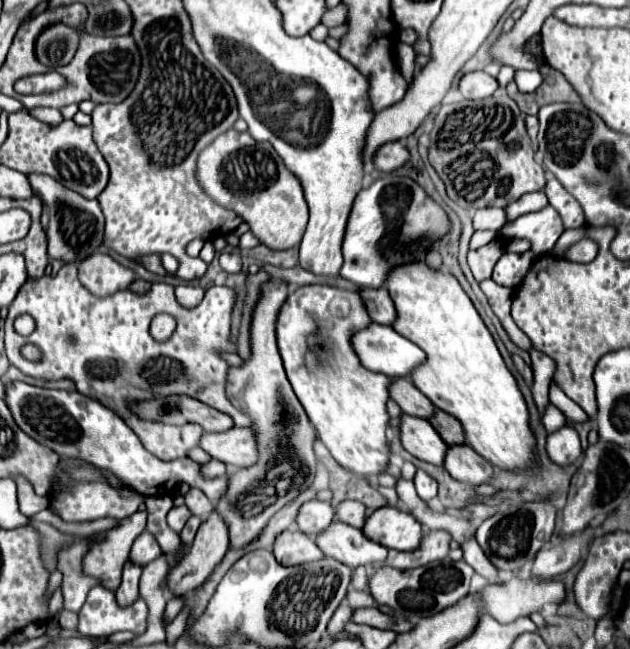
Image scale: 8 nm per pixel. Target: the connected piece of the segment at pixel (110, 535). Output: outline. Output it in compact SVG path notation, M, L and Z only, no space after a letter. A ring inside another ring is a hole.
M135 512L119 522L117 528L105 532L105 544L97 544L89 556L85 556L85 572L107 580L103 586L117 590L121 582L121 568L129 560L135 538L145 530L147 512Z

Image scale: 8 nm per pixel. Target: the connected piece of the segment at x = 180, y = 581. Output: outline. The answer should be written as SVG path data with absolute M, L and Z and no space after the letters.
M213 512L199 528L197 536L195 536L195 542L193 546L189 548L187 556L179 562L179 568L173 568L167 576L167 582L169 582L169 592L175 594L175 596L185 596L189 592L193 592L197 586L201 586L209 574L215 570L215 566L223 560L223 556L227 554L229 550L229 526L227 522L223 520L221 514Z

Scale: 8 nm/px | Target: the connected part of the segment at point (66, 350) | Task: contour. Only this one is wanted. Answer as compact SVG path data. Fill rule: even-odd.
M65 264L57 276L27 280L21 286L5 318L5 352L9 364L27 376L41 380L73 380L77 392L113 410L139 436L151 454L161 460L175 460L187 456L191 448L199 446L201 432L189 432L163 422L141 420L129 410L129 402L145 402L169 394L183 394L229 414L237 426L251 426L253 420L235 408L225 394L229 364L221 358L221 354L237 354L237 344L229 338L235 300L237 294L233 288L215 286L205 292L205 298L199 306L183 308L173 294L173 286L165 282L153 284L145 296L121 290L107 298L95 298L79 282L77 266ZM21 314L29 314L35 320L35 330L29 336L21 336L13 328L15 318ZM157 314L169 314L177 320L175 332L165 342L157 342L149 334L149 322ZM71 336L75 342L69 340ZM29 342L41 348L41 362L29 362L21 358L19 348ZM111 360L117 364L115 374L111 374Z

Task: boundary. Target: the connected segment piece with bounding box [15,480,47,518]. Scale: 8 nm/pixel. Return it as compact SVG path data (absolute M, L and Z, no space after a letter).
M15 480L17 482L17 496L19 496L19 510L31 518L35 516L37 512L45 510L47 504L45 504L45 498L37 496L33 492L33 488L29 488L29 484L25 484L25 480Z

